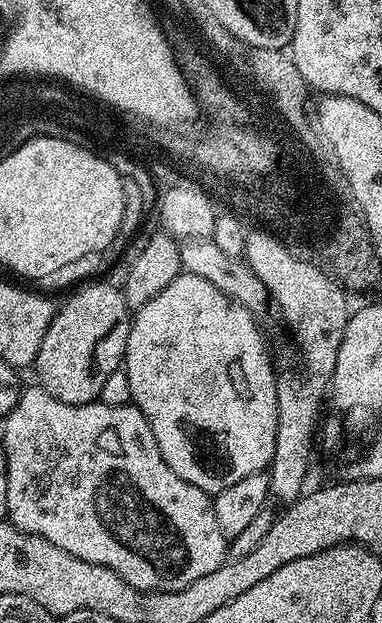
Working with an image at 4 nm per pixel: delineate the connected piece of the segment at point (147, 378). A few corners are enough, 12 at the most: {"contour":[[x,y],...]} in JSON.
{"contour":[[205,277],[134,312],[125,370],[165,465],[267,471],[277,374]]}

